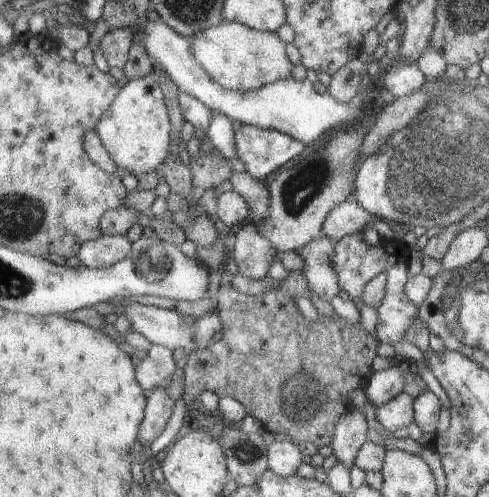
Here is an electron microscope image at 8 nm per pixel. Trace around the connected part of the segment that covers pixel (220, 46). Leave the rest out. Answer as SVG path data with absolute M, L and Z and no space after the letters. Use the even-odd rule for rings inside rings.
M224 20L217 27L207 28L194 38L186 36L186 39L190 40L200 66L225 89L245 93L292 78L295 65L284 51L285 42L276 33L259 31L238 21Z

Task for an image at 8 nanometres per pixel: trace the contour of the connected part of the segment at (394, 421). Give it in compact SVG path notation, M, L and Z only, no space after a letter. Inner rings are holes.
M400 393L390 402L375 410L377 422L384 426L388 432L394 432L398 428L410 426L413 421L413 399L407 393Z

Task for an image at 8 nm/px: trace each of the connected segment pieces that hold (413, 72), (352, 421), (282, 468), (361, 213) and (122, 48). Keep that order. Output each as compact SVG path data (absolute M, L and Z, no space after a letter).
M416 63L402 64L396 70L383 72L381 76L382 86L397 97L405 97L414 91L419 91L425 85L426 80L424 73Z
M352 407L352 410L348 410L341 416L335 426L333 439L331 440L336 462L351 470L353 460L361 446L367 441L366 433L368 429L362 410Z
M278 438L267 446L269 469L281 477L296 475L302 457L296 444L287 439Z
M350 199L330 209L321 232L322 235L339 241L350 235L363 234L376 219L376 216L364 210L356 200Z
M128 27L110 30L103 38L101 50L112 67L126 68L134 46L134 36L134 30Z

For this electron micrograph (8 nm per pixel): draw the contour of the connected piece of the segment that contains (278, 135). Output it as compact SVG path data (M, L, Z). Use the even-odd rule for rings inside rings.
M242 125L235 132L235 143L238 159L245 164L245 172L260 182L286 162L308 151L303 142L283 132L252 125Z

